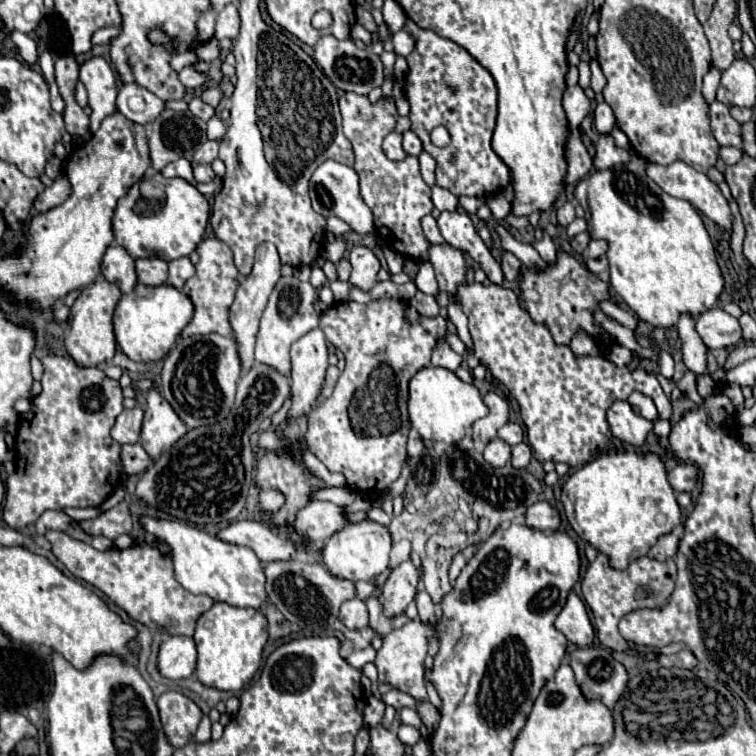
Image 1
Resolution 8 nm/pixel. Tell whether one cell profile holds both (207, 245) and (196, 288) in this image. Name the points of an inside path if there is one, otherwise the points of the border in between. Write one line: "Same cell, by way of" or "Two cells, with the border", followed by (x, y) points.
Same cell, by way of (199, 284)

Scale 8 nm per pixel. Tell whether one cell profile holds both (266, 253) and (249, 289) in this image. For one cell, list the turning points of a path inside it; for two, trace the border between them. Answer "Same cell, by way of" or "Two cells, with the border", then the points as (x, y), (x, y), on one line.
Same cell, by way of (267, 276)

